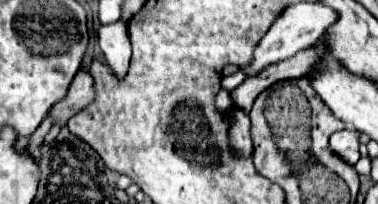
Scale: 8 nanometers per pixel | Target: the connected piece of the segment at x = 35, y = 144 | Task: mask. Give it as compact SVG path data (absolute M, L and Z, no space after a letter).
M81 67L79 73L75 75L71 87L69 87L69 95L49 111L49 115L45 117L45 121L43 121L43 123L37 127L37 131L29 137L29 147L27 147L27 151L29 151L29 155L33 157L33 161L37 161L37 163L41 161L41 151L39 151L39 147L41 147L45 135L49 133L49 129L51 129L55 123L57 123L57 125L65 125L69 117L73 117L75 113L79 113L81 109L85 109L93 99L95 99L93 77L91 77L91 73L89 73L87 67Z

